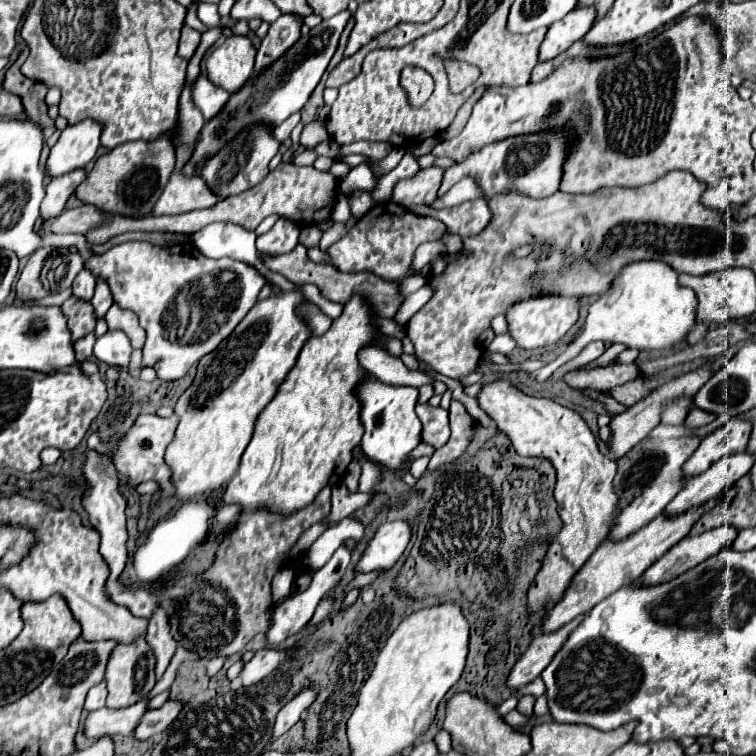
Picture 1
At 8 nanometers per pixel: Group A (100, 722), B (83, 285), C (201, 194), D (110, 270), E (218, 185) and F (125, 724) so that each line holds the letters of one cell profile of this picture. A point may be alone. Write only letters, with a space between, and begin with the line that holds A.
A F
B
C
D
E

